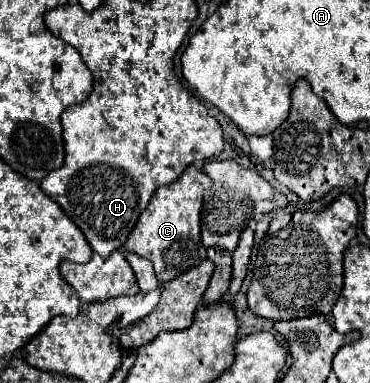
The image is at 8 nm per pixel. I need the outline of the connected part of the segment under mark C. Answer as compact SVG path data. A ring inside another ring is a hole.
M190 164L176 182L162 186L154 192L146 210L140 214L134 230L124 242L122 250L148 258L154 264L158 280L162 282L168 282L178 274L190 270L192 266L204 262L206 248L200 242L200 208L202 208L202 194L210 186L212 180L194 164Z

